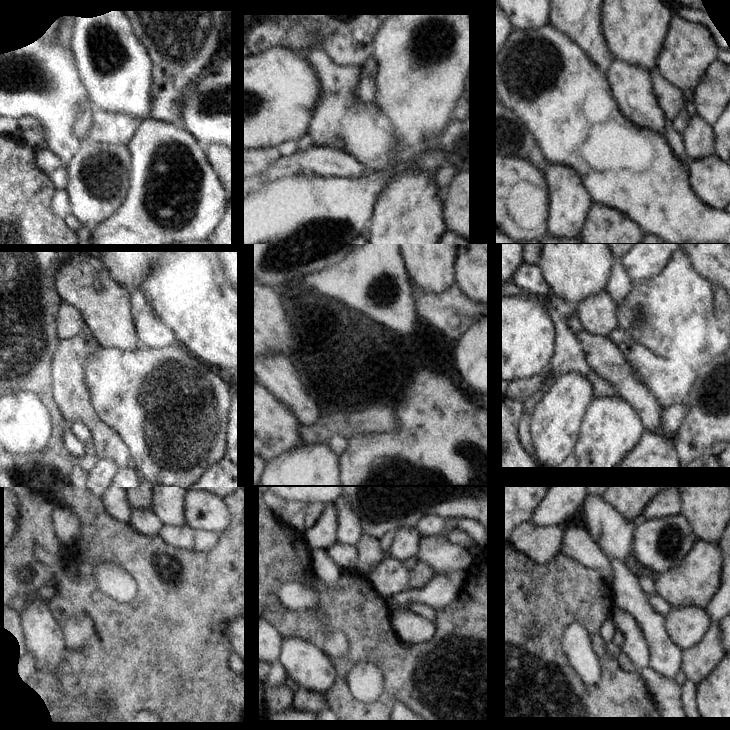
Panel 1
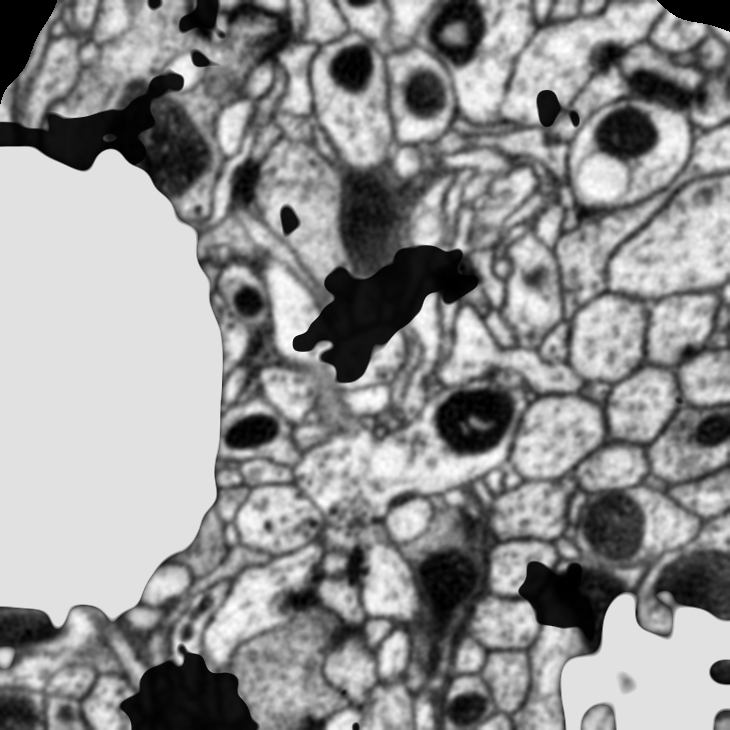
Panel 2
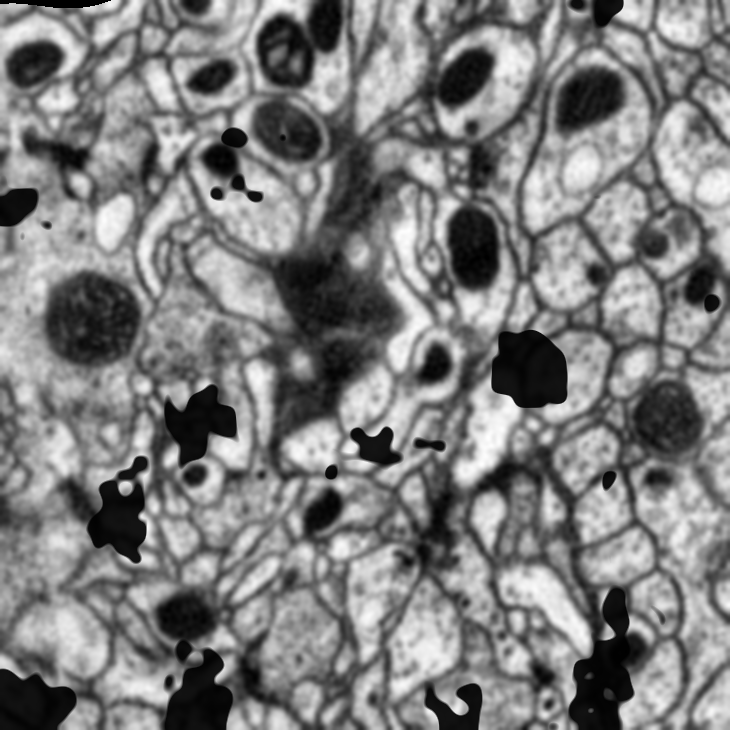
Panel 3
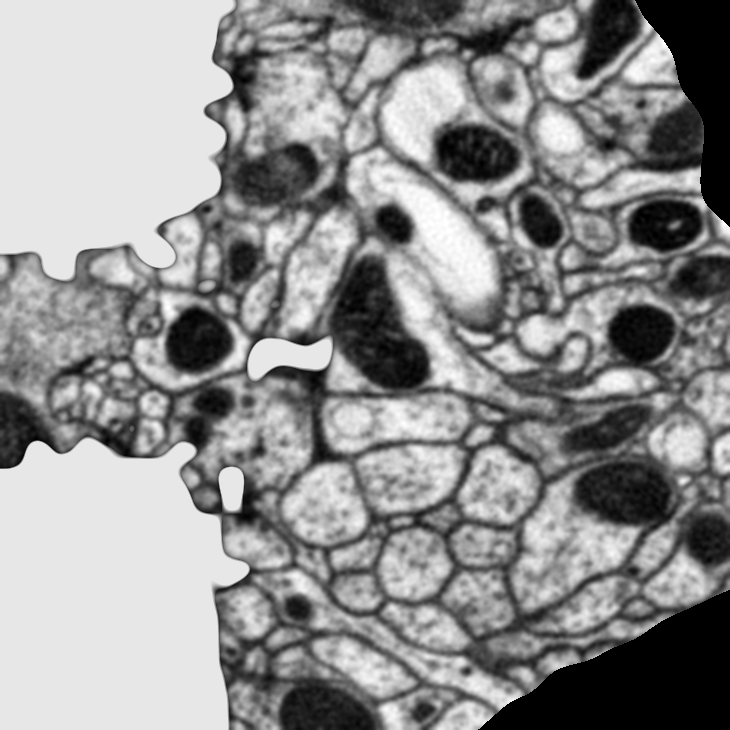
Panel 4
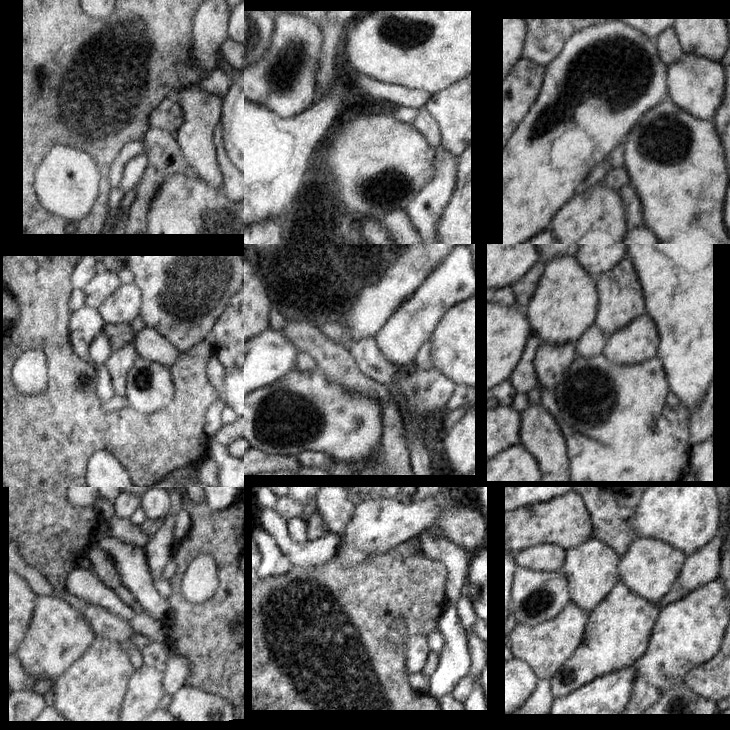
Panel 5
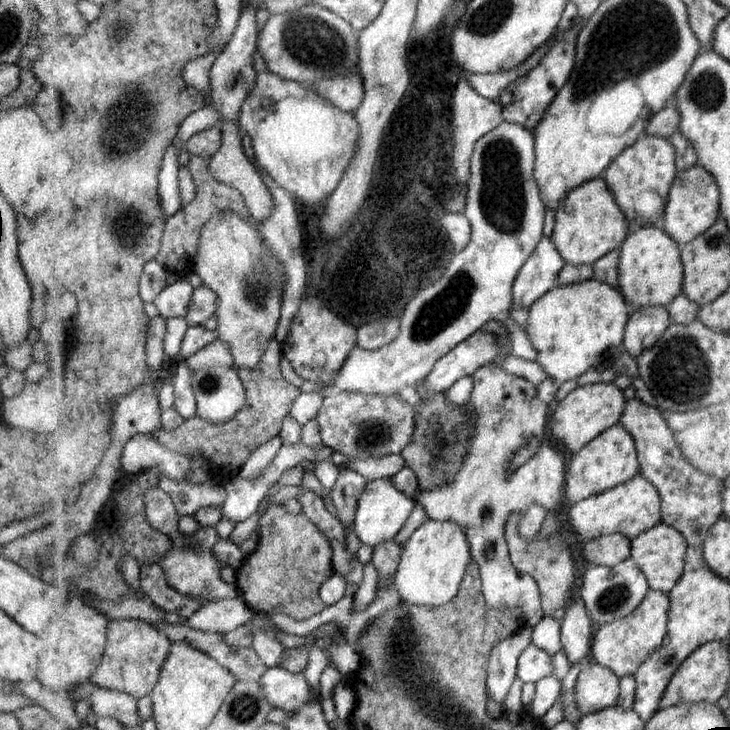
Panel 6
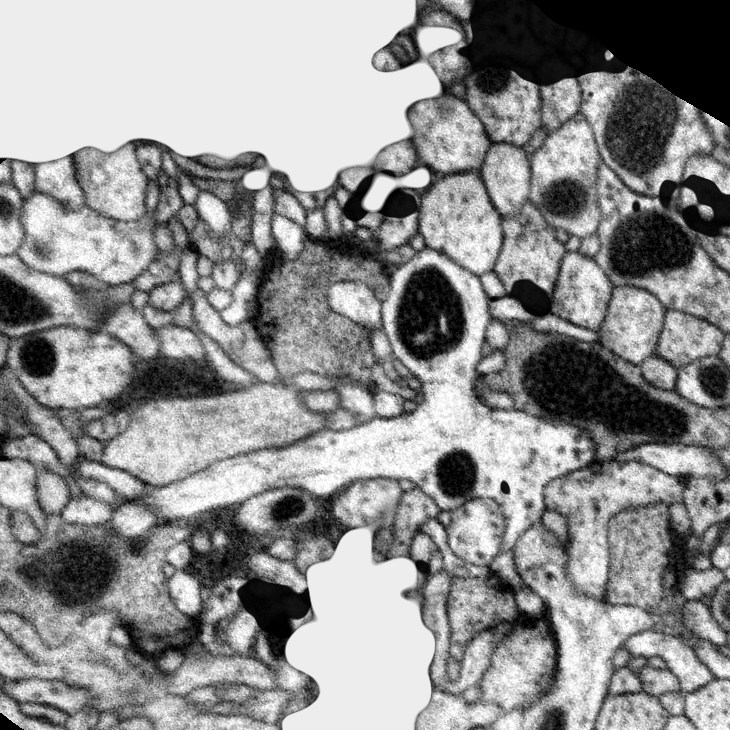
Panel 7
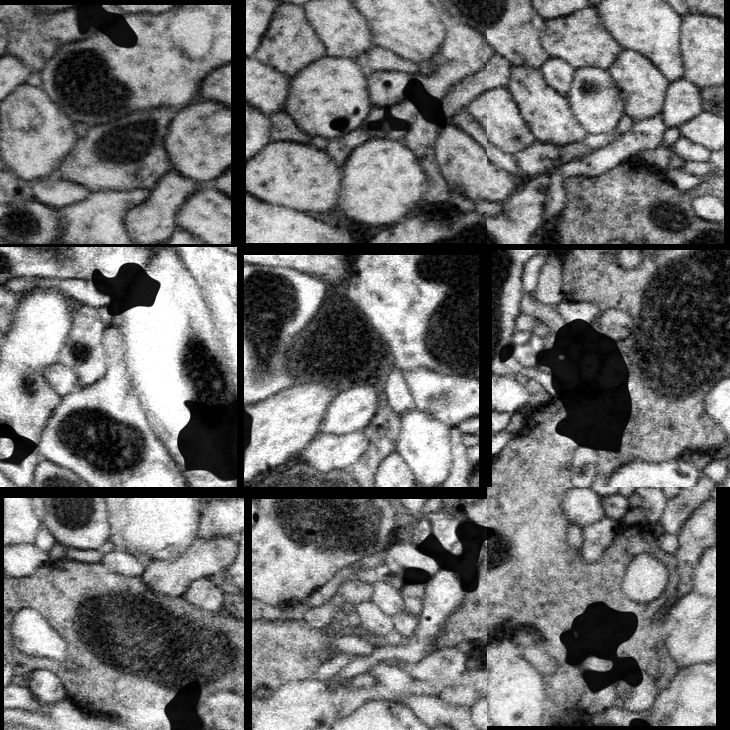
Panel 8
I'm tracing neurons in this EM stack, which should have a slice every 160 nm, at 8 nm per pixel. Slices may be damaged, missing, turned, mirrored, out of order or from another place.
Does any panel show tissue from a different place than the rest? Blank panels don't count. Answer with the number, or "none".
none

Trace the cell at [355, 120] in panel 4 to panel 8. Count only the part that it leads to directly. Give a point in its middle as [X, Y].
[220, 517]

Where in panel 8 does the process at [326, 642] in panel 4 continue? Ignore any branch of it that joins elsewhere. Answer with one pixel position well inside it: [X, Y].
[400, 16]

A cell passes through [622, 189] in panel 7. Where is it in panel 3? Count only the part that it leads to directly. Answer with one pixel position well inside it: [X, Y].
[694, 531]

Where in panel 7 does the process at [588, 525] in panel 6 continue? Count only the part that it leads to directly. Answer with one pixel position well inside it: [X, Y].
[633, 328]

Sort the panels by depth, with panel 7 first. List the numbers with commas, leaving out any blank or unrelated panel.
7, 2, 3, 6, 5, 1, 8, 4

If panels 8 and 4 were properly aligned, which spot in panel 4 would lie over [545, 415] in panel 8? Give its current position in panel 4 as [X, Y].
[107, 352]

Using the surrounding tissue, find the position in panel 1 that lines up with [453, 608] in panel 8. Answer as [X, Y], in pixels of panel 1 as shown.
[126, 545]

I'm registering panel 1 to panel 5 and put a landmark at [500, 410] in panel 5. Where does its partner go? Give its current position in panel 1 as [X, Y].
[567, 364]

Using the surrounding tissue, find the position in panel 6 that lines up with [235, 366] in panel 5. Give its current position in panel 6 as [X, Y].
[302, 362]

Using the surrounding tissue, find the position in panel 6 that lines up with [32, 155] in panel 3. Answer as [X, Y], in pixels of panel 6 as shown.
[73, 52]

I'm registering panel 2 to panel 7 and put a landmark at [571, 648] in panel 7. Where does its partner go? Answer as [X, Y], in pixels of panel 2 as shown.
[185, 630]

